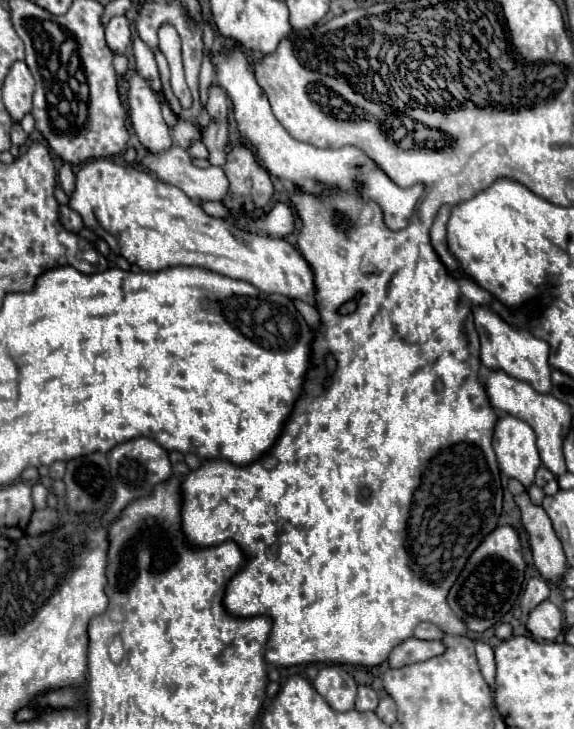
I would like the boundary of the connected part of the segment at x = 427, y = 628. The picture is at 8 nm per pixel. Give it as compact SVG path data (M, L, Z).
M422 622L414 630L414 638L420 638L420 640L442 640L442 636L444 632L430 622Z

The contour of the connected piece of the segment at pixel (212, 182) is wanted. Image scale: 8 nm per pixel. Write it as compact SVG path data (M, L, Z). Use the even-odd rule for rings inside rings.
M172 146L170 150L162 152L162 154L146 154L144 164L148 166L150 172L154 172L160 180L178 186L186 196L190 196L192 200L212 200L212 202L222 202L224 196L228 194L228 178L224 174L224 170L220 166L208 166L208 168L198 168L192 164L190 154L180 148L180 146Z

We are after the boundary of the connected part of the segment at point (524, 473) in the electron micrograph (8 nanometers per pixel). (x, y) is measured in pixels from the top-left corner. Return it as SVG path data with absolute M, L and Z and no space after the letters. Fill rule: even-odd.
M504 414L496 422L492 444L500 470L508 478L516 478L528 488L540 466L534 430L524 420Z

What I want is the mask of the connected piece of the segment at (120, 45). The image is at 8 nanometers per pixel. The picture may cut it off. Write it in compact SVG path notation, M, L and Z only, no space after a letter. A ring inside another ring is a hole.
M124 14L114 16L108 22L108 26L106 26L106 42L116 52L124 52L132 44L132 24Z

